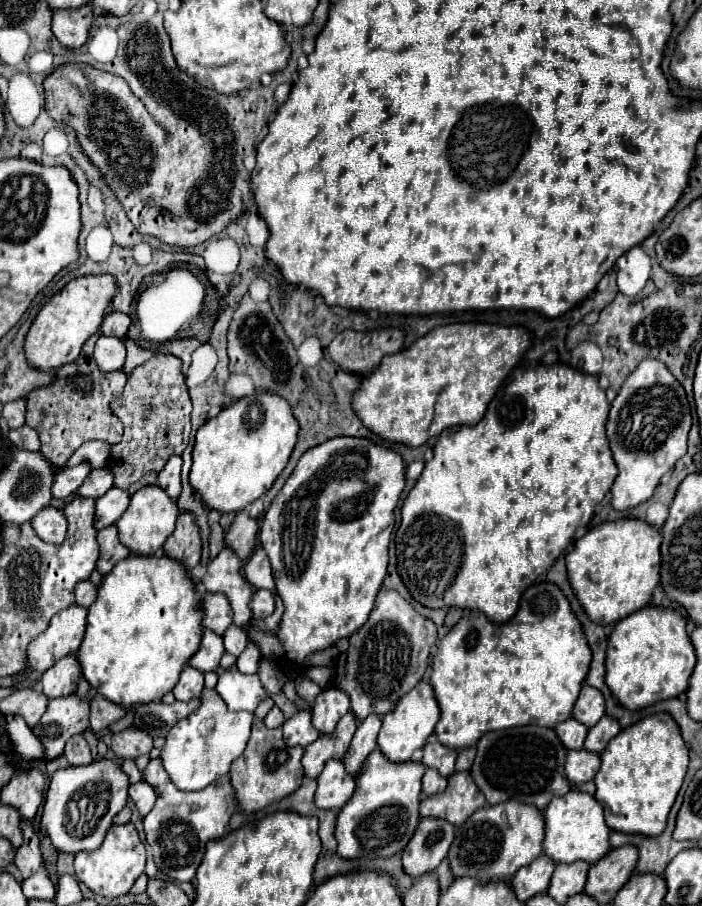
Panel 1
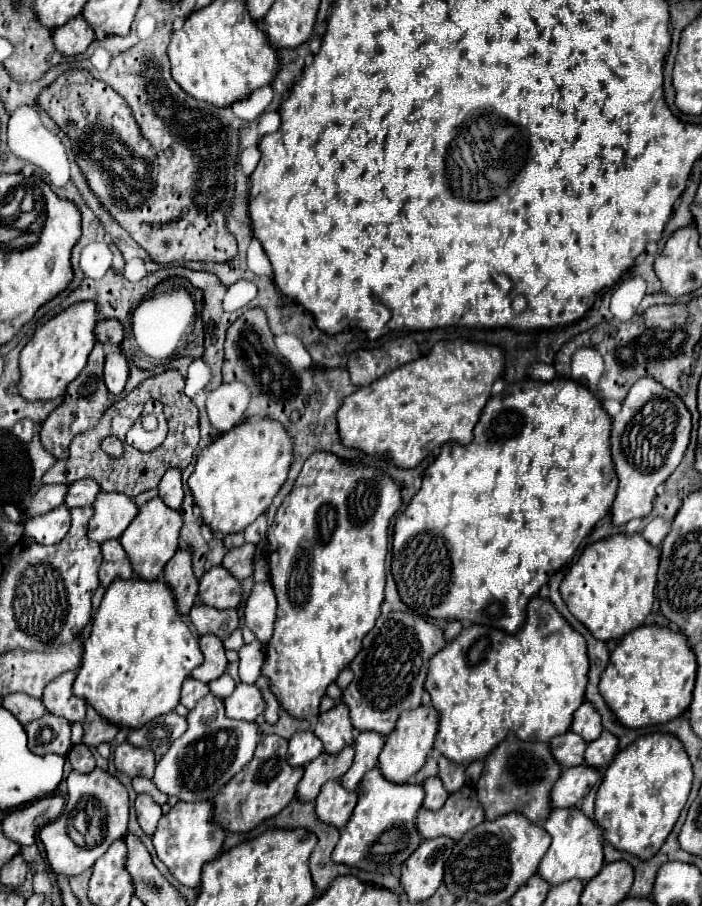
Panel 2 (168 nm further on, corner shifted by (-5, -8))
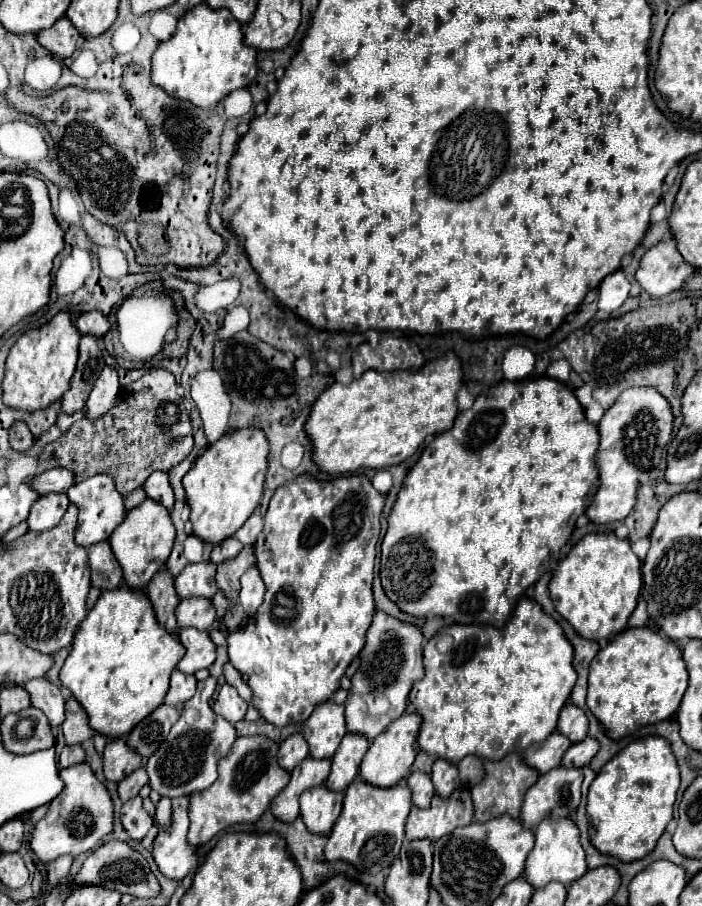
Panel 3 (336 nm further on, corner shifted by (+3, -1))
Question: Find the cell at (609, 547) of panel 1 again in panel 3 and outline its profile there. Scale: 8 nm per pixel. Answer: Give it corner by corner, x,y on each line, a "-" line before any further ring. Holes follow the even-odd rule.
607,533
585,535
569,551
569,555
557,565
557,571
553,573
551,583
549,583
551,601
555,609
561,613
561,617
567,623
571,623
577,635
585,635
585,639
593,639
593,641
617,635
627,627
627,619
637,605
639,589
641,589
641,561
631,551
631,543
627,539
617,539
613,533
611,535

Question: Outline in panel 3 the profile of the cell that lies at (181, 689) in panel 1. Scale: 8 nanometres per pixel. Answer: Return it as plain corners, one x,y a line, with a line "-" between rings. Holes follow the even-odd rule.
175,669
171,673
171,687
165,695
165,703
167,705
183,705
185,701
189,701
195,695
195,685
197,685
197,679
193,675
185,675

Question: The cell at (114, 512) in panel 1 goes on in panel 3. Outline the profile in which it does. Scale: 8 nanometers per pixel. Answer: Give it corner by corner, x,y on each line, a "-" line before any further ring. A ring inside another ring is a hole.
93,475
85,479
83,483
73,485
67,491
71,503
77,505
79,509
79,521
75,529
75,543
81,547
89,547
99,541
107,541
113,533
113,529
125,519
125,507
123,507
123,497
115,491
115,483
109,475

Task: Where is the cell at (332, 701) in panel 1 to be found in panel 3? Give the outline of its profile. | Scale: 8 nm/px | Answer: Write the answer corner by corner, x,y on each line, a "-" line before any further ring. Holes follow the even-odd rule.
333,701
319,705
303,723
303,735
309,743
309,757
331,759
341,739
347,735
345,709

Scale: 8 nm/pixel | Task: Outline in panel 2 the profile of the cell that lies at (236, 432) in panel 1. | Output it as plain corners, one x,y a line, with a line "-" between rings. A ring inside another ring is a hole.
273,418
245,420
239,422
233,430
221,434
215,442
211,442
199,452
195,470
189,478
189,490
195,498
195,504
199,504
201,508
203,522
213,532
221,532
221,534
245,530
259,514
263,514
269,508
275,494
287,480
291,462
293,462
293,438
289,438
289,430
285,430
281,422
273,422

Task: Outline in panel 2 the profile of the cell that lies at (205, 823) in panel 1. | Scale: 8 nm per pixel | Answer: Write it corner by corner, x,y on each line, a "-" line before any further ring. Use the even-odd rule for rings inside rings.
213,800
205,802
177,802
167,816
163,816
153,834
153,846
159,860
169,868
169,872
189,888
197,888
201,882
201,866
213,858
223,848
225,830
213,822

